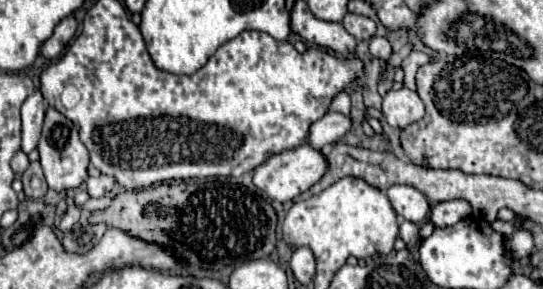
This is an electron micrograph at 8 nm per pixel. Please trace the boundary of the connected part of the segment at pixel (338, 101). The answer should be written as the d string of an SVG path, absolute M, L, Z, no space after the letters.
M340 91L340 93L332 99L330 111L338 111L338 113L344 113L344 115L350 113L350 97L348 97L346 91Z

